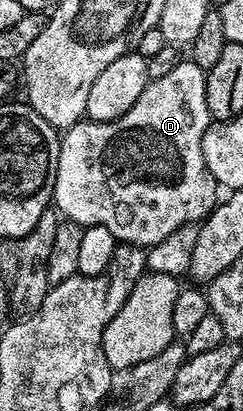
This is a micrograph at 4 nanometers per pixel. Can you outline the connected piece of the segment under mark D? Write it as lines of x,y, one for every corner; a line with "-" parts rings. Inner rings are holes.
193,61
176,63
165,75
160,75
157,79
155,76
149,81
146,89
142,89
142,97
138,97
138,101
134,101
134,105
130,105
130,109
126,109
126,113
122,113
122,117
118,117
109,123
73,122
73,127
68,132
63,132
60,135
60,156
58,157
58,169
56,170
56,184
52,194
55,210
67,222
79,223
83,228
102,225
106,229
110,229
110,233
114,233
114,237
121,244
132,244
145,249
164,243
166,237
170,237
175,231
180,231
189,225
199,224
207,218
208,214
216,208
218,202
216,178
210,173
210,169
206,169
206,161
202,157
202,133
206,133
210,122
208,106
206,105
207,80
208,76
201,64

